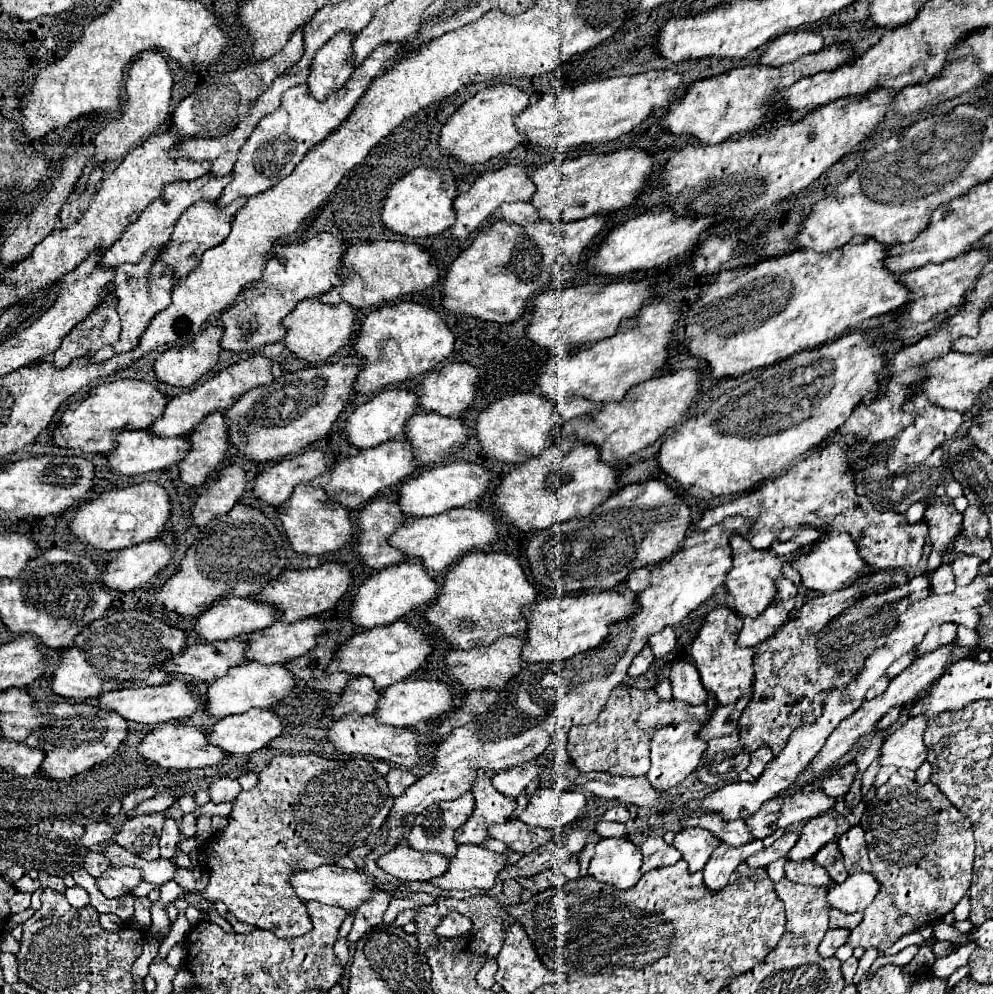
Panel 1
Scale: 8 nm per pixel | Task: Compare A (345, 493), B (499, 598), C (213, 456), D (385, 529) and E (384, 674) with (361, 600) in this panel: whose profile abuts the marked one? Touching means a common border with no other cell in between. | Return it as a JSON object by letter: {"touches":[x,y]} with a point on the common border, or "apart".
{"A":"apart","B":{"touches":[435,600]},"C":"apart","D":{"touches":[390,565]},"E":{"touches":[381,625]}}

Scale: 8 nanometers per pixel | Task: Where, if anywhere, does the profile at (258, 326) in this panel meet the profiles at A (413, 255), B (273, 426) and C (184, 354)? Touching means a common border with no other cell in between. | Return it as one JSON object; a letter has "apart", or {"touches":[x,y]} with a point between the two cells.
{"A":{"touches":[341,274]},"B":"apart","C":{"touches":[222,334]}}

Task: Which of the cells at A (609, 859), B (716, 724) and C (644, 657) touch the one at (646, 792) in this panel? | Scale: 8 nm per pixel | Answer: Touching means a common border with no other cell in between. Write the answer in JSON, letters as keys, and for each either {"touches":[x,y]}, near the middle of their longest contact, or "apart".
{"A":"apart","B":"apart","C":"apart"}

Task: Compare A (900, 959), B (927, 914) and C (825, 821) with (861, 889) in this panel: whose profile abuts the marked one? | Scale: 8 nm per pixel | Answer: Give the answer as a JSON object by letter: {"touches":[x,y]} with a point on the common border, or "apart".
{"A":"apart","B":{"touches":[876,893]},"C":"apart"}

